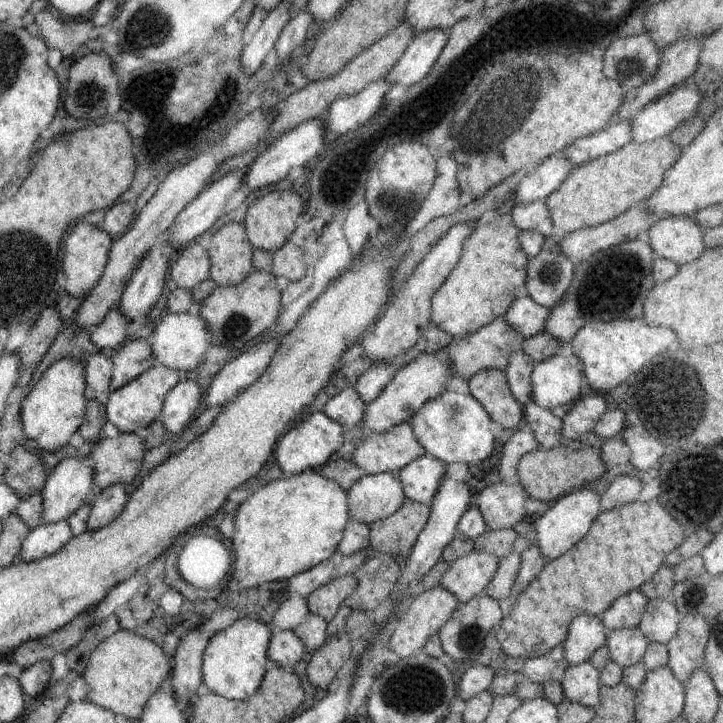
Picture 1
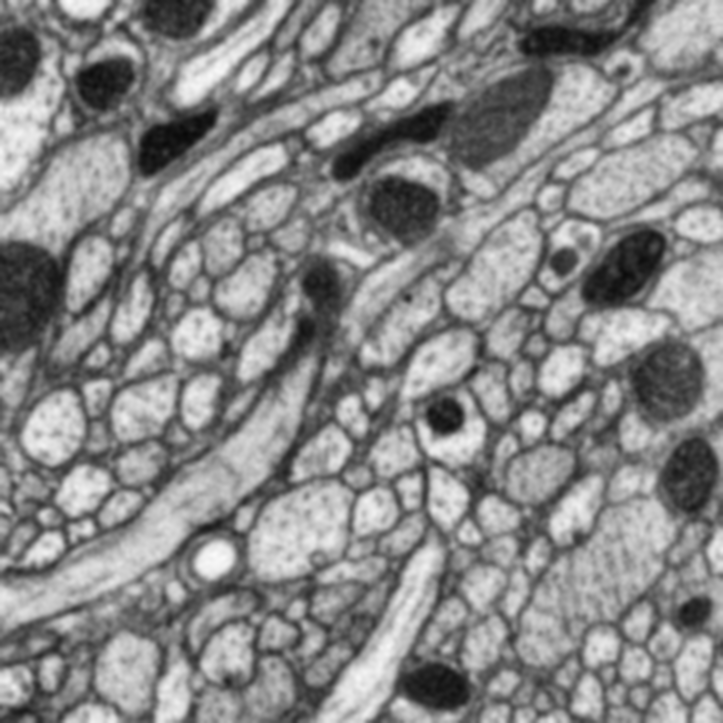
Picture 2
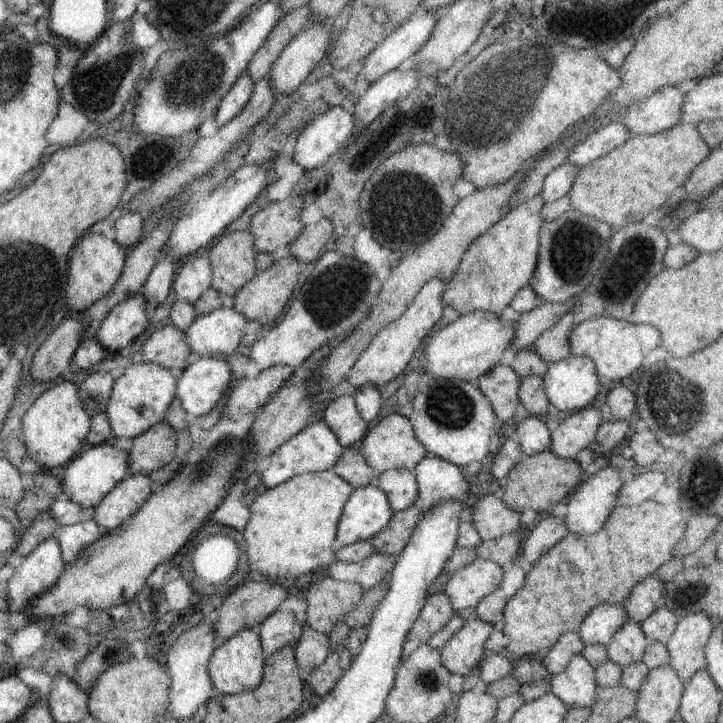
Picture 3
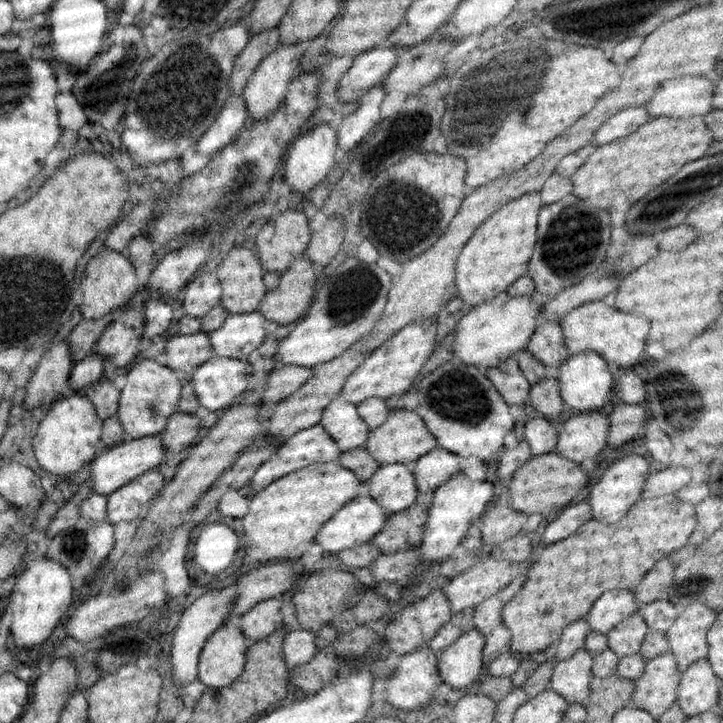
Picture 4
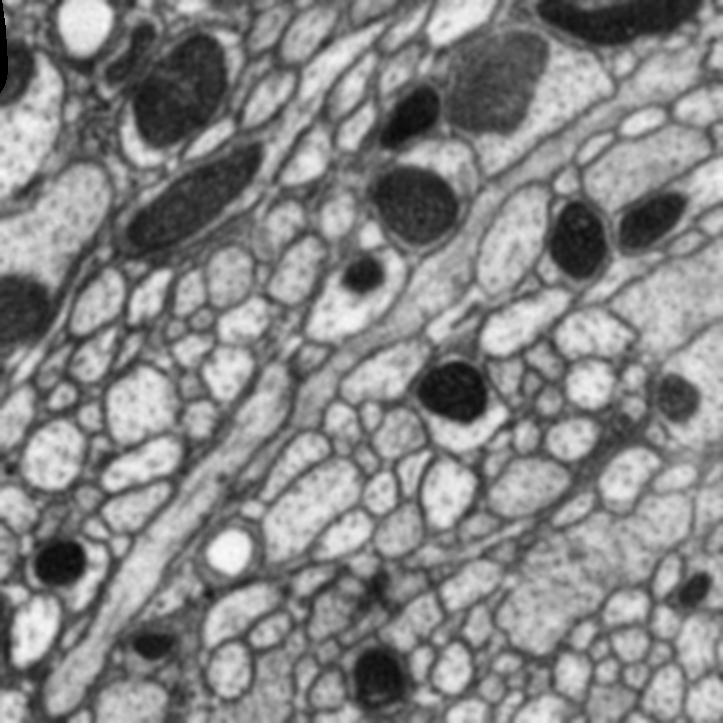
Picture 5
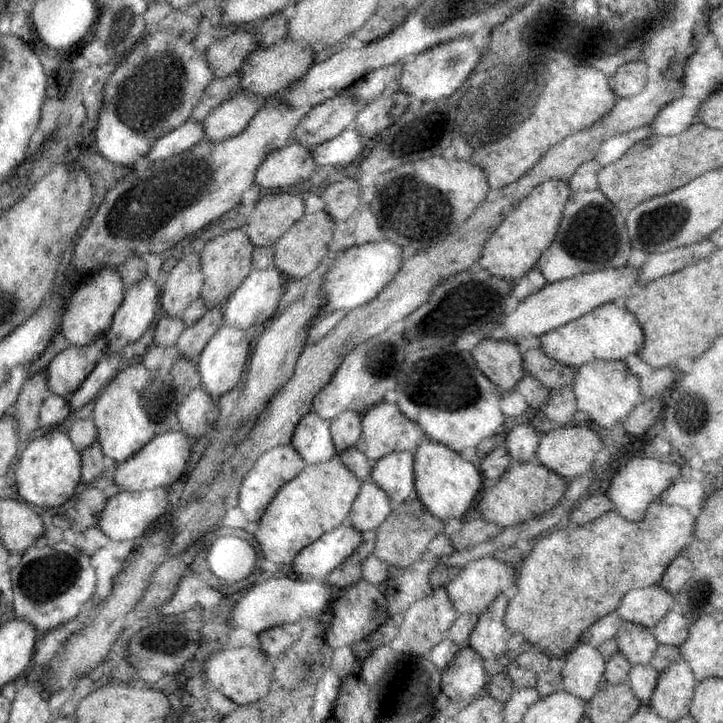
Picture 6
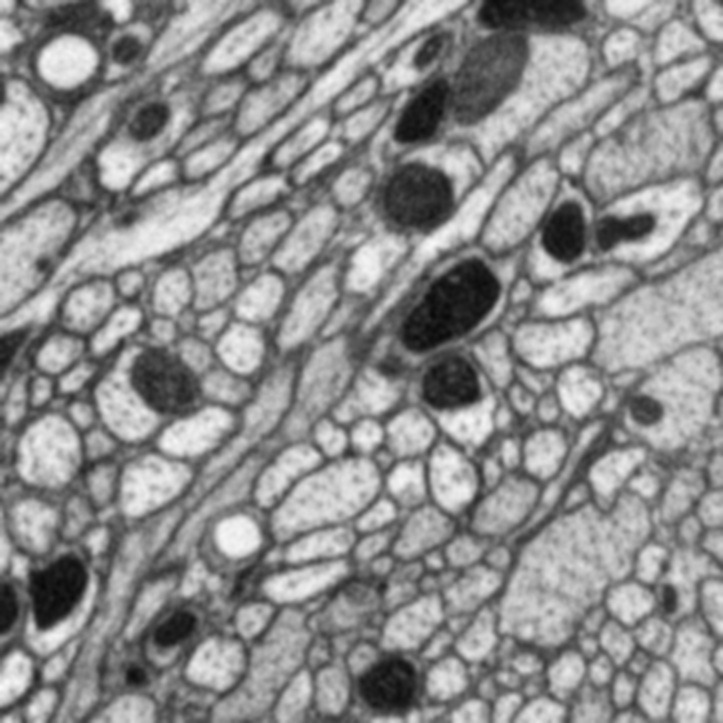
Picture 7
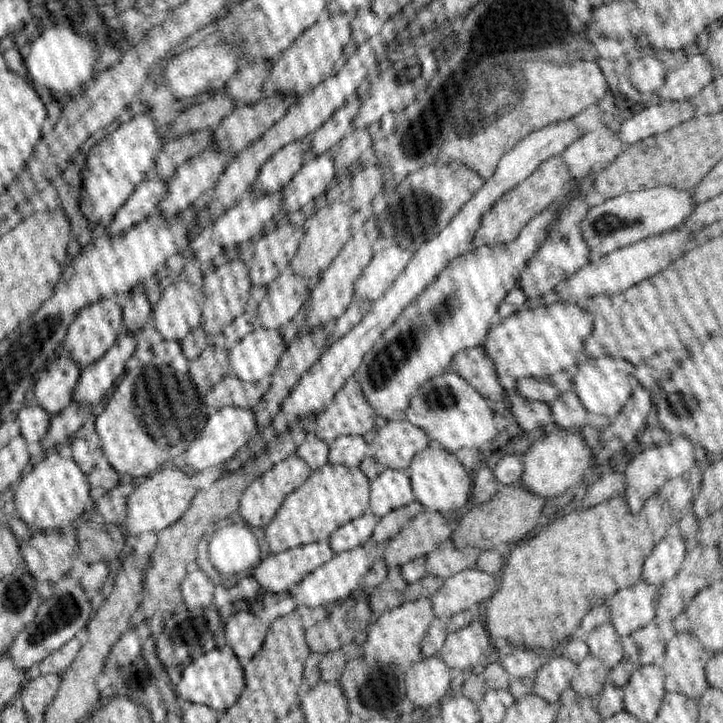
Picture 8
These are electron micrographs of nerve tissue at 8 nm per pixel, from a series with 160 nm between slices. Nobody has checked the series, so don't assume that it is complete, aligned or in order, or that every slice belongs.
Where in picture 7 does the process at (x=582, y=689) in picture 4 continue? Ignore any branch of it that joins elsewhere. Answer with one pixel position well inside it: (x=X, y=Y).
(x=566, y=673)

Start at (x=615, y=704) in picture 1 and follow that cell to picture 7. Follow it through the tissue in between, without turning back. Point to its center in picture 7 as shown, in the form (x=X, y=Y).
(x=591, y=712)

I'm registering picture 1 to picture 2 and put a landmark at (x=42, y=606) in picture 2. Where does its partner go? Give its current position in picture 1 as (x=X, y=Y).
(x=37, y=615)

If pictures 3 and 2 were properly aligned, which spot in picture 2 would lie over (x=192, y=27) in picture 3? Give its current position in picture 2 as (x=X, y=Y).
(x=200, y=22)

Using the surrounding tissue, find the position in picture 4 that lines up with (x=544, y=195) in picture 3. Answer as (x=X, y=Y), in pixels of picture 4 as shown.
(x=539, y=192)

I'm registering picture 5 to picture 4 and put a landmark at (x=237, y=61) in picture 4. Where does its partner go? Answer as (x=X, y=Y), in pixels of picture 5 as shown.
(x=256, y=56)

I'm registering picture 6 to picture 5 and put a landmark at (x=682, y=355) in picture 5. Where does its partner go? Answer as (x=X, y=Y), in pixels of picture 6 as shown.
(x=704, y=362)

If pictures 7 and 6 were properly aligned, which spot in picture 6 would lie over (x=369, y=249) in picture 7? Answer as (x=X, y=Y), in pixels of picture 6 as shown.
(x=372, y=252)

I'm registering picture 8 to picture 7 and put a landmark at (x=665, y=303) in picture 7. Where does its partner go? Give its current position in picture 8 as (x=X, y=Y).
(x=680, y=283)

